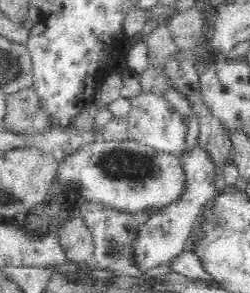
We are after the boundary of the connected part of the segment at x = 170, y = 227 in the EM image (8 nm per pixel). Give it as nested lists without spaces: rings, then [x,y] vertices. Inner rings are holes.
[[[198,142],[181,154],[185,174],[187,174],[186,195],[178,204],[148,214],[148,220],[140,224],[138,237],[138,261],[142,269],[155,267],[161,263],[174,260],[183,252],[183,243],[191,227],[205,205],[212,204],[221,191],[215,187],[217,170],[208,151]]]

